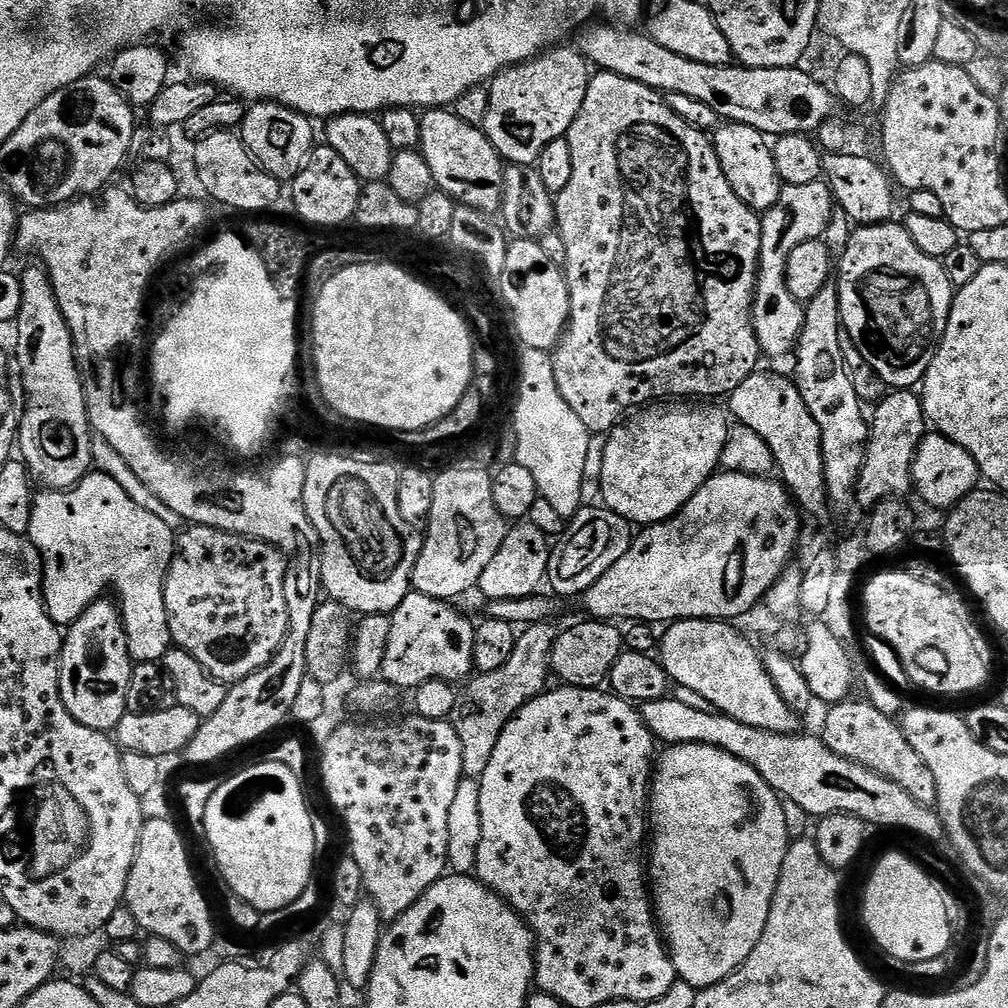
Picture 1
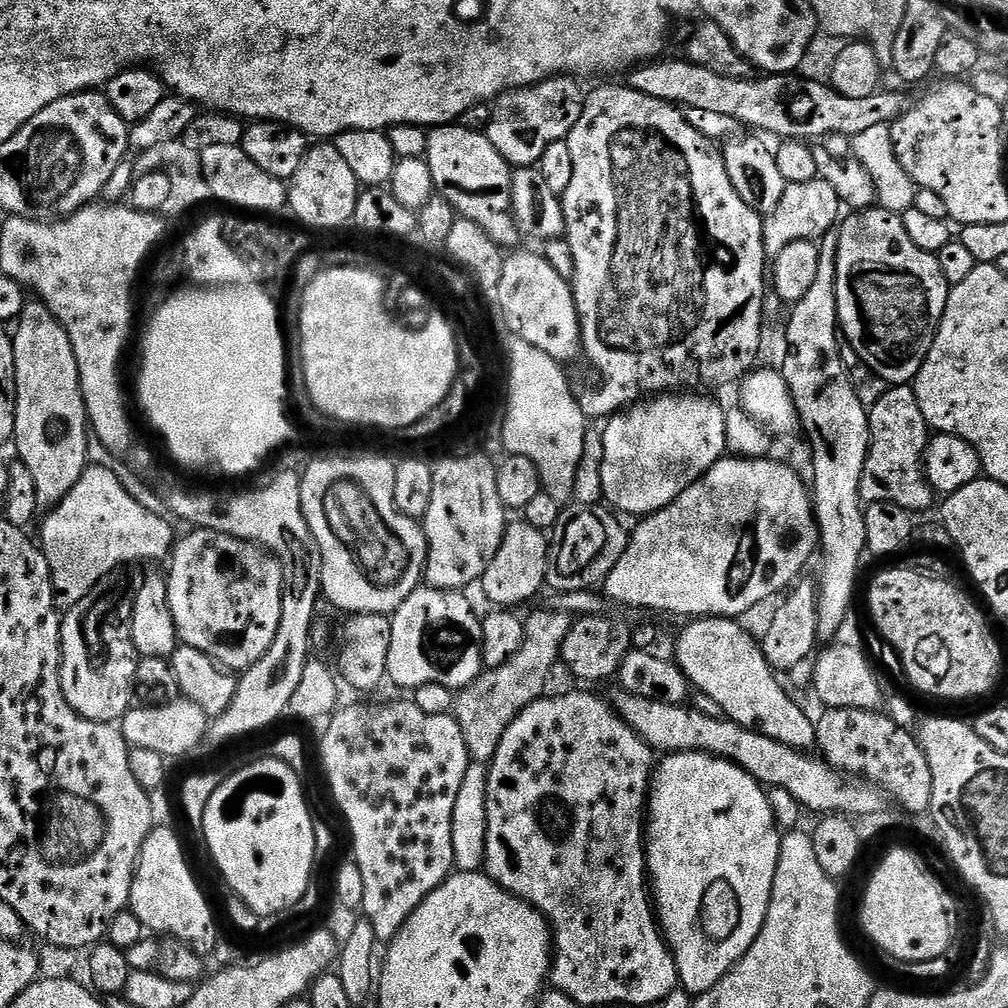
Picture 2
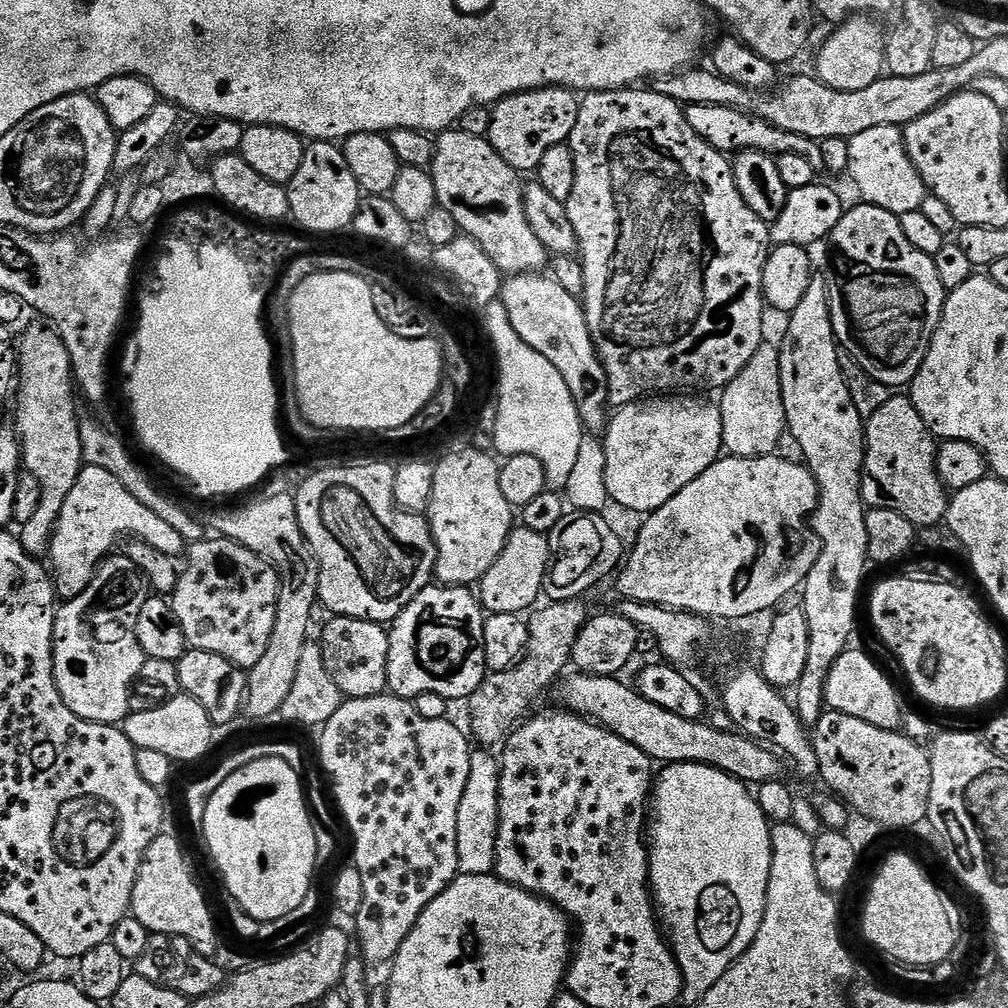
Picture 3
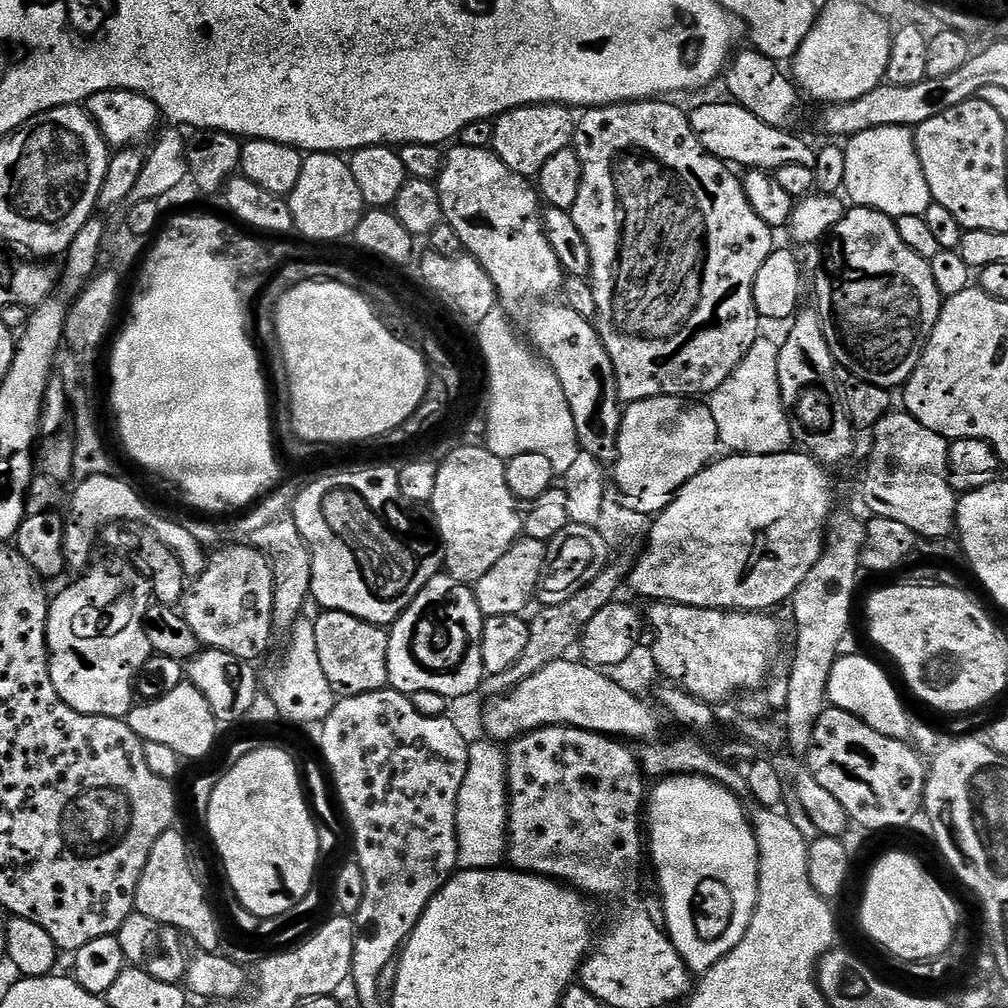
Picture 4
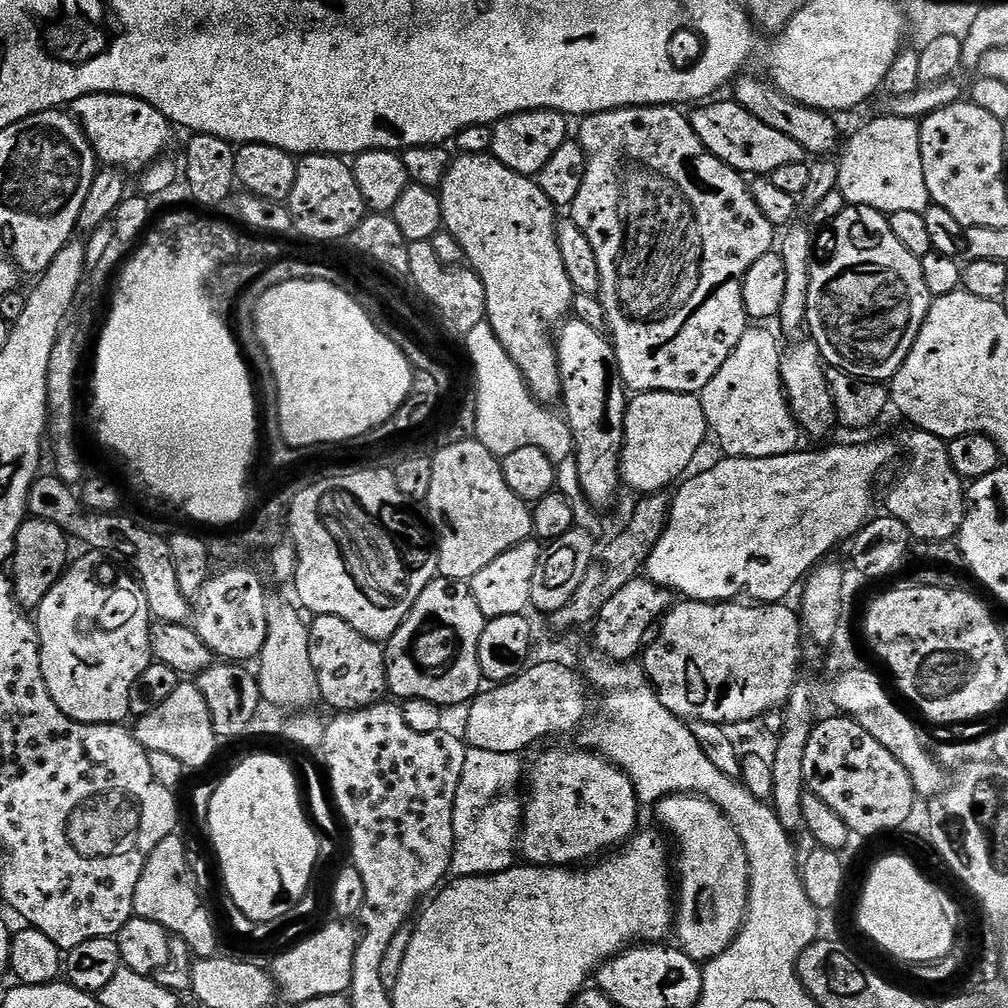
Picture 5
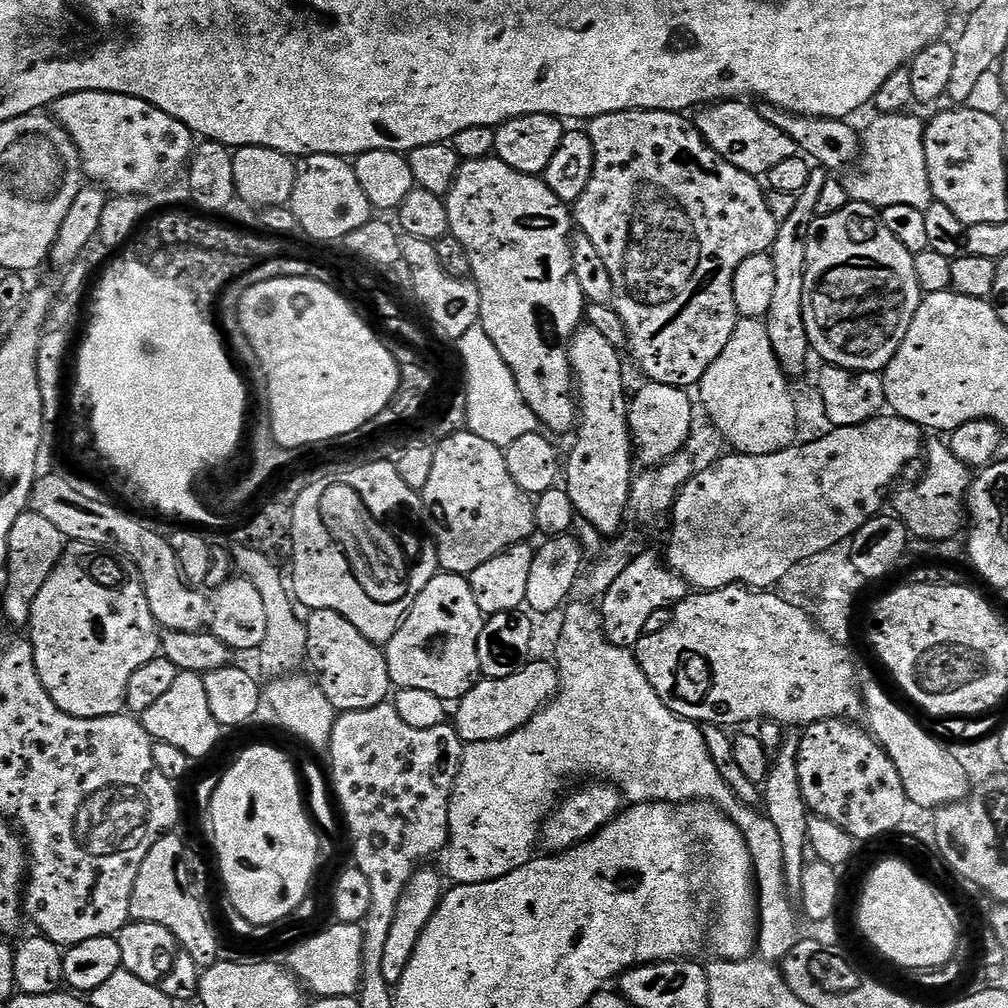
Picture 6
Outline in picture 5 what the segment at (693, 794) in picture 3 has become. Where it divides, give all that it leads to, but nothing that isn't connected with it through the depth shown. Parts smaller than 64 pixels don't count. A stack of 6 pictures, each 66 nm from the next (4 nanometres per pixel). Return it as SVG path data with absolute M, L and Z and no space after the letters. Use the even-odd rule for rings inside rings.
M667 796L655 805L654 811L660 819L659 827L676 839L674 872L678 877L678 919L674 936L680 939L679 947L690 959L713 960L736 942L748 915L746 850L728 815L702 796Z

